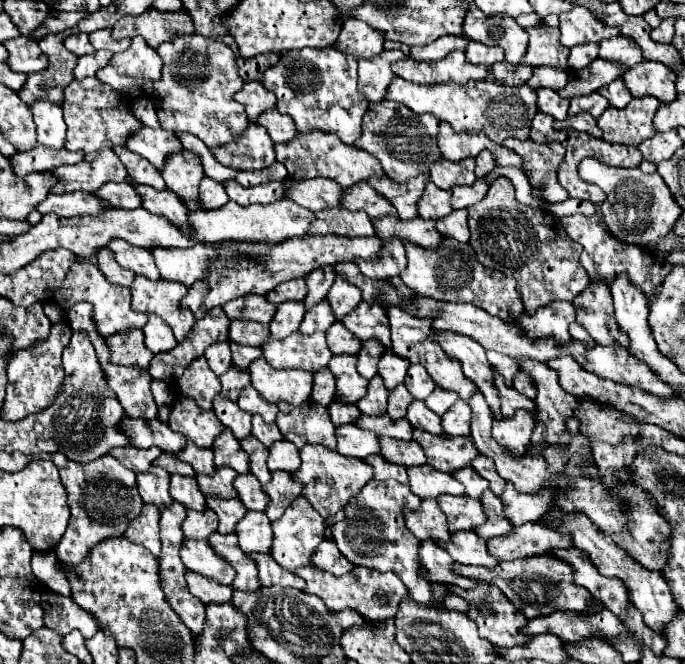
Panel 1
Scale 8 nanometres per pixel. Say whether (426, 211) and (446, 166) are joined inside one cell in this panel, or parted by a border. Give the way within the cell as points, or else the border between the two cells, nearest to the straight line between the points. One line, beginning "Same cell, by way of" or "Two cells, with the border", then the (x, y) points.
Two cells, with the border (430, 180), (435, 185), (437, 185), (439, 189), (451, 190)

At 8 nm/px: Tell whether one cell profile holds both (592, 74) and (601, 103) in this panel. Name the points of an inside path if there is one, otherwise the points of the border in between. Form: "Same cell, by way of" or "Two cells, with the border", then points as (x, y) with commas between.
Two cells, with the border (570, 100), (573, 97), (589, 96), (591, 93), (598, 92)

